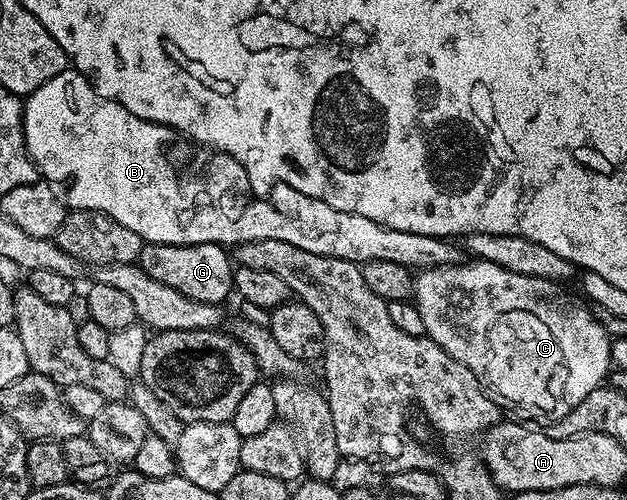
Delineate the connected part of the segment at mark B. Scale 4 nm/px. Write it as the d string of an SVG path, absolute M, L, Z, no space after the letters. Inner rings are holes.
M67 67L60 75L56 75L56 79L48 79L48 83L36 87L36 91L29 93L22 106L22 126L24 127L26 149L30 153L31 159L34 160L34 166L38 169L39 174L50 183L67 181L70 184L66 189L66 193L64 189L64 200L71 210L91 209L97 213L108 215L112 219L116 219L116 223L120 223L120 227L128 227L128 231L136 231L136 235L140 235L143 242L151 245L155 245L156 243L168 243L169 245L212 243L213 245L221 245L223 247L237 247L249 241L280 239L283 243L292 243L292 247L304 247L304 251L312 251L312 255L328 255L336 259L348 259L349 261L359 263L387 261L388 263L402 265L411 271L439 269L445 265L460 265L464 261L463 250L459 246L458 250L454 246L457 244L453 240L444 237L433 237L432 235L416 235L412 231L389 229L380 223L372 223L372 219L364 219L364 215L352 215L348 211L336 211L332 207L328 207L328 203L324 203L320 199L312 199L303 193L291 192L289 195L286 195L290 197L280 198L275 205L270 201L257 201L254 198L257 196L255 196L250 188L250 177L244 171L242 164L236 159L232 159L227 153L219 153L217 151L209 153L203 151L190 138L183 137L181 133L177 133L176 130L168 128L167 125L152 123L151 121L145 121L136 115L132 115L132 111L128 111L128 107L124 107L115 101L109 101L107 97L101 97L90 86L89 79L73 67Z

